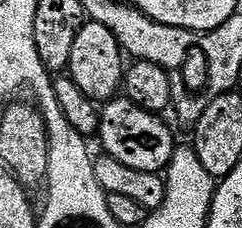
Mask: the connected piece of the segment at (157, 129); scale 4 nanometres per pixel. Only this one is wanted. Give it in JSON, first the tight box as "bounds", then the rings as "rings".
{"bounds":[98,96,178,174],"rings":[[[117,96],[101,109],[98,142],[104,145],[103,153],[118,160],[118,164],[138,168],[138,172],[160,174],[167,171],[178,145],[178,139],[164,120],[159,114],[138,108],[129,98]]]}

